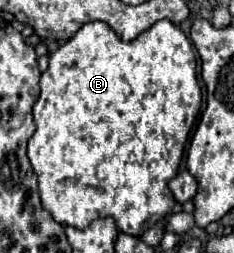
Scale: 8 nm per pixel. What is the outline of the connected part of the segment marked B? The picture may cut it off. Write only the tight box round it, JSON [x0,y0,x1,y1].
[27,19,201,235]

